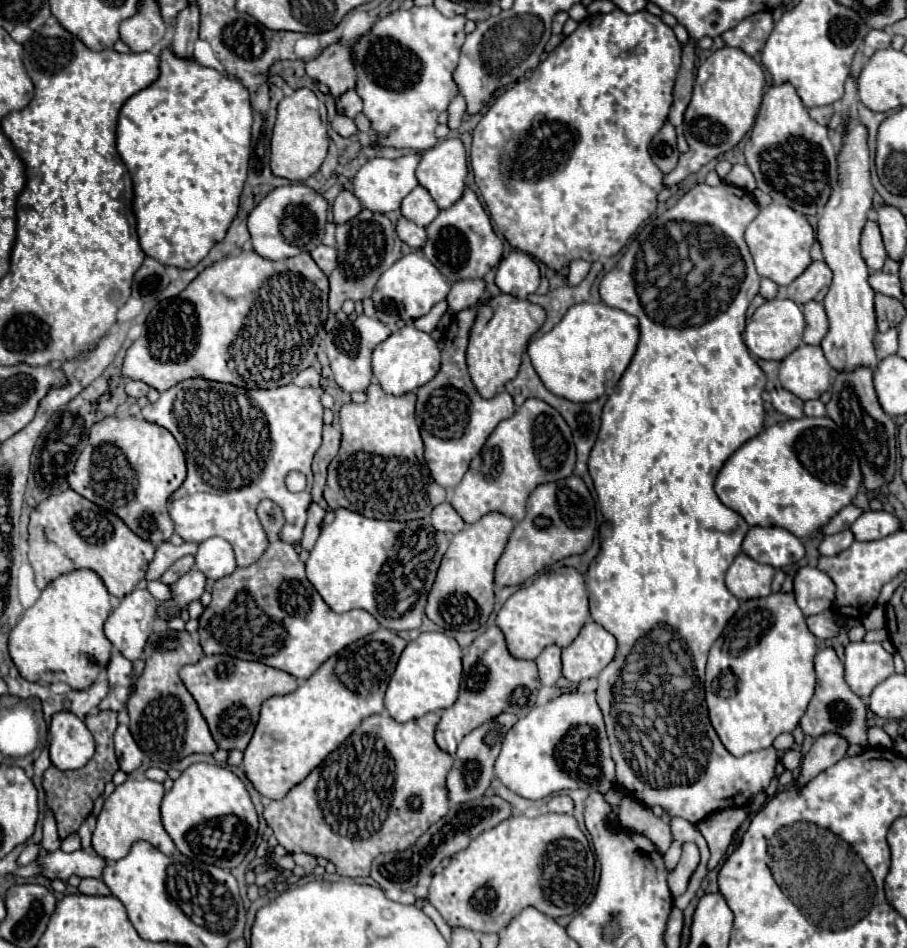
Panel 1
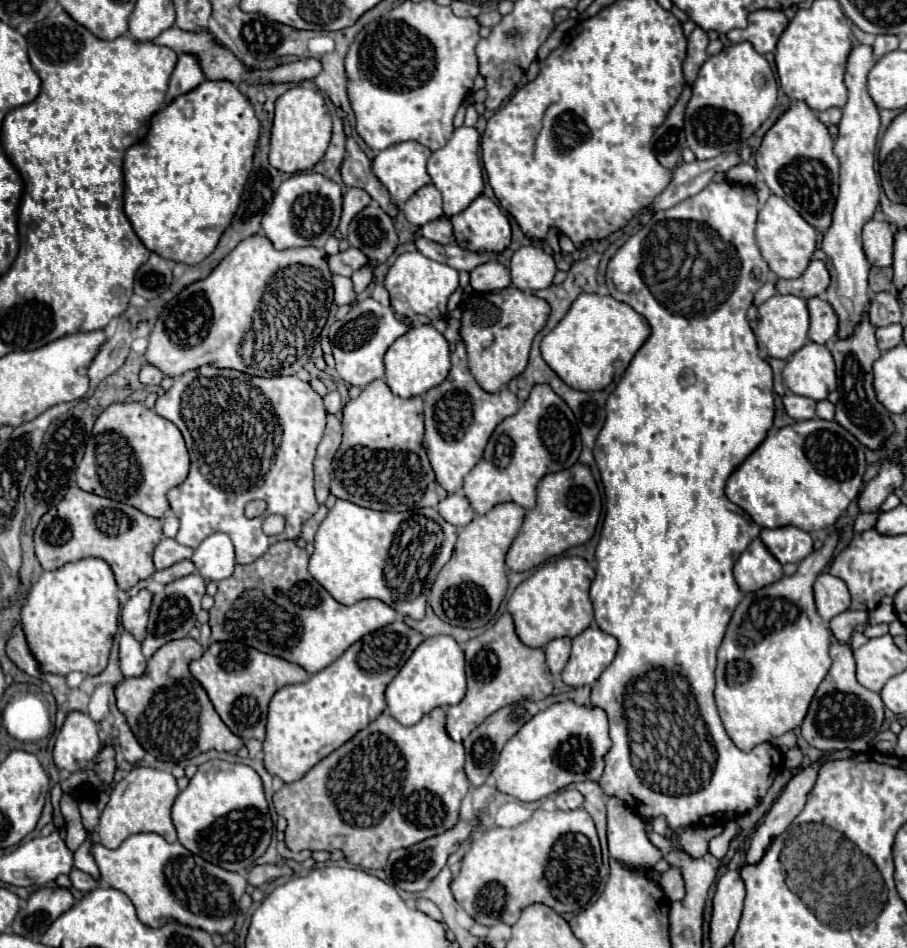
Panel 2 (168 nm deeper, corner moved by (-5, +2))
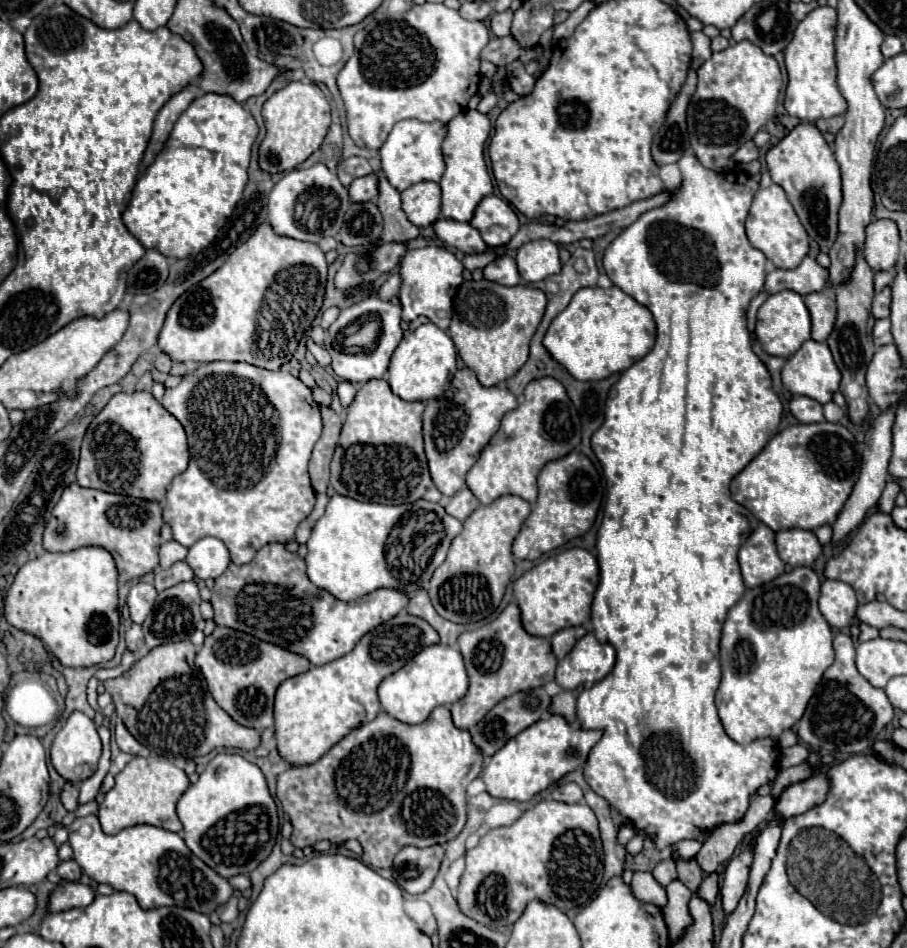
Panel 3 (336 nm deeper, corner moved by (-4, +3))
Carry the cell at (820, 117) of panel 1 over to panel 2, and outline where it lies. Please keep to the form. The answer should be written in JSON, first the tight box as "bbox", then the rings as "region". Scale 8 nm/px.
{"bbox":[818,107,842,125],"region":[[[832,107],[832,109],[826,109],[826,111],[818,113],[818,119],[824,125],[838,125],[840,123],[840,117],[842,117],[842,111],[838,107]]]}

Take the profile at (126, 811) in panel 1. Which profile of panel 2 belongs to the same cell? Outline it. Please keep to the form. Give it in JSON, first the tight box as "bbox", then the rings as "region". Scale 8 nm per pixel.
{"bbox":[96,767,178,849],"region":[[[132,767],[132,771],[128,771],[120,783],[116,783],[110,801],[106,803],[100,815],[100,825],[96,829],[98,841],[104,847],[116,849],[126,837],[146,831],[158,833],[170,843],[176,841],[176,829],[170,819],[170,809],[176,797],[178,797],[178,785],[172,773],[152,767]]]}

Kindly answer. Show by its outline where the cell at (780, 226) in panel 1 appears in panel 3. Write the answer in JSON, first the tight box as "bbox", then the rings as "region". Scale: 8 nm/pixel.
{"bbox":[745,184,809,268],"region":[[[771,184],[769,188],[759,188],[759,192],[753,198],[745,228],[749,242],[757,250],[761,250],[777,268],[797,268],[809,252],[809,236],[803,224],[799,222],[793,206],[789,204],[785,192],[777,184]]]}

